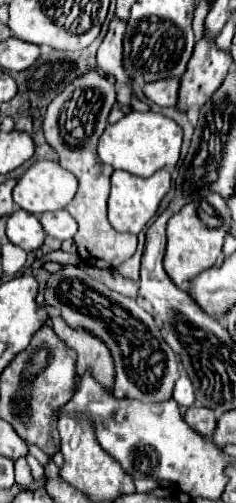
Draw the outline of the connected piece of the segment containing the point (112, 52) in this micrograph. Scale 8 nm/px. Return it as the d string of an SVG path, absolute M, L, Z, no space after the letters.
M114 17L110 21L108 33L98 49L98 67L102 73L108 73L110 77L114 77L116 81L124 81L130 83L128 73L122 67L122 37L126 31L126 21L120 21L118 17Z

